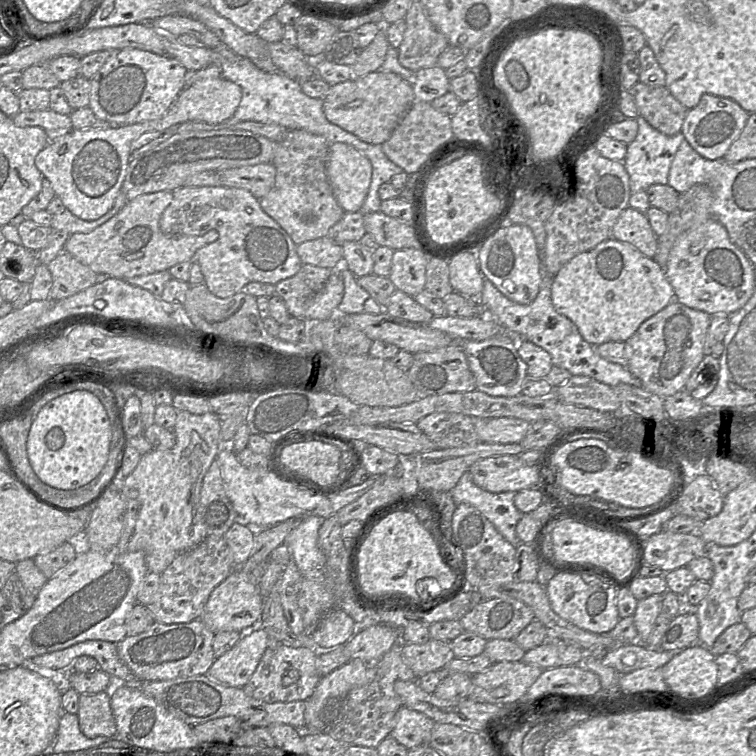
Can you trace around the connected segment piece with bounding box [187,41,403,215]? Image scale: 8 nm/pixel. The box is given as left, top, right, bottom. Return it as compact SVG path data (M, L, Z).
M221 41L219 46L211 50L220 54L220 66L211 64L197 71L189 71L187 86L190 86L197 80L222 77L241 87L241 101L236 111L229 119L222 122L227 125L227 128L242 121L275 123L289 130L302 129L316 135L324 136L329 142L329 146L336 142L352 145L362 152L372 164L372 178L360 212L364 215L381 211L381 199L378 195L380 185L389 182L393 175L403 171L387 158L382 150L381 144L366 143L354 134L331 123L325 116L323 99L307 96L301 89L300 81L293 80L280 71L265 72L260 70L250 59L237 55Z

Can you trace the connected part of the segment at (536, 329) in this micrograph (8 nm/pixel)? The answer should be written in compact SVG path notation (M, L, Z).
M543 274L537 297L528 305L521 305L510 300L487 279L484 279L482 293L476 299L487 311L487 314L505 326L516 340L528 340L547 351L551 356L552 366L562 367L568 370L572 376L588 376L611 387L618 384L642 387L641 381L627 367L602 358L596 352L595 347L583 339L576 325L554 309L551 301L553 278Z

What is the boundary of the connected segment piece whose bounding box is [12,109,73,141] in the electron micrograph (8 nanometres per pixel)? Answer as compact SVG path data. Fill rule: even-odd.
M51 109L22 112L12 117L18 127L40 127L50 141L66 135L73 130L70 115L63 115Z

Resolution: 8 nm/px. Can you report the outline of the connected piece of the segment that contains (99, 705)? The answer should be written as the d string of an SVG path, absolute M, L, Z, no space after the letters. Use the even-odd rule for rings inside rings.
M111 691L79 694L79 728L87 738L116 737L116 722L110 705L110 693Z

